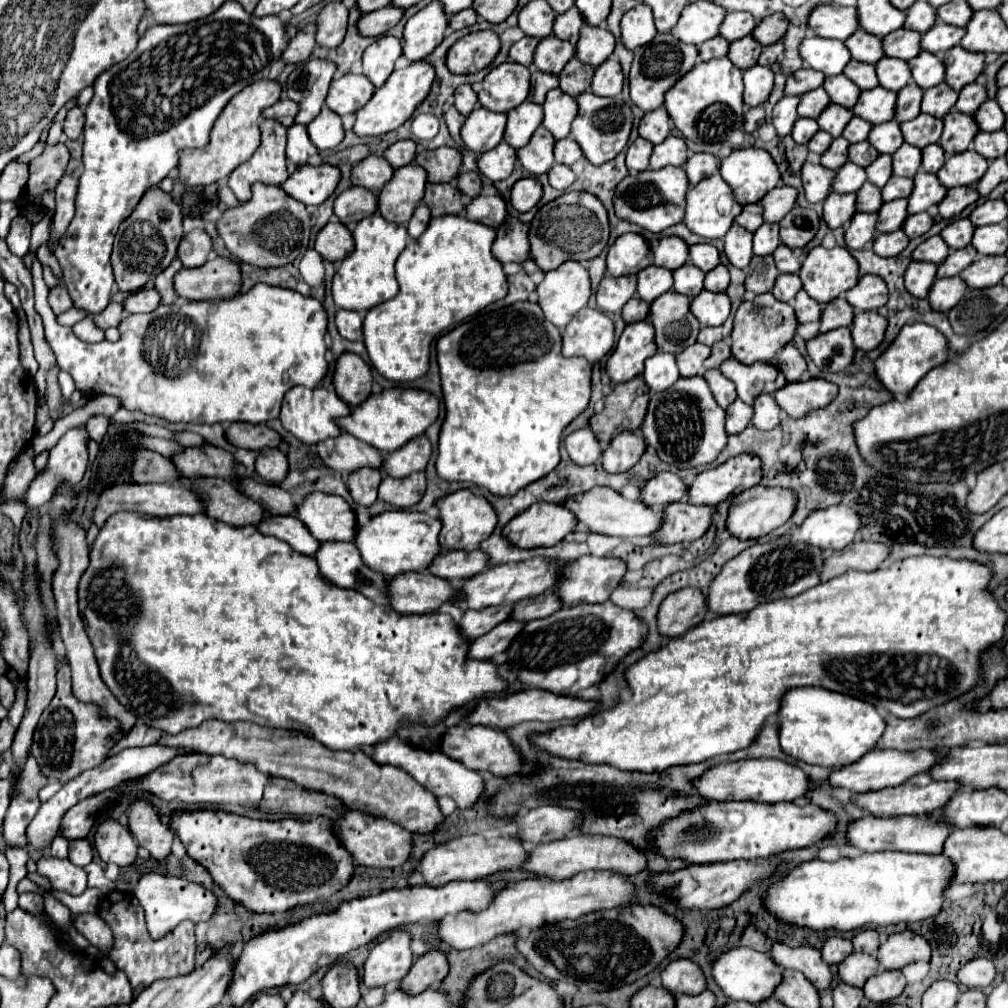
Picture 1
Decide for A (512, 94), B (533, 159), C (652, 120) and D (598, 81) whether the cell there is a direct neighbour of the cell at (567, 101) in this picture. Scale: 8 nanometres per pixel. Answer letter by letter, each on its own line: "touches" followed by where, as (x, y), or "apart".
A: apart
B: touches (548, 130)
C: apart
D: apart

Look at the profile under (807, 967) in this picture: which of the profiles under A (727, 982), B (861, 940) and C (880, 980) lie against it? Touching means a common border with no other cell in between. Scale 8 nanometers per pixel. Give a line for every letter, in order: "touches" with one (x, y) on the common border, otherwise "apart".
A: touches (774, 961)
B: apart
C: apart

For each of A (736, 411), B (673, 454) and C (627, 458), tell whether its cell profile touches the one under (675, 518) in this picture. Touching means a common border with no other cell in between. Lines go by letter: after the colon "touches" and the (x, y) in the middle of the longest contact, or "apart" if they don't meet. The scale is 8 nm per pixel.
A: apart
B: apart
C: apart

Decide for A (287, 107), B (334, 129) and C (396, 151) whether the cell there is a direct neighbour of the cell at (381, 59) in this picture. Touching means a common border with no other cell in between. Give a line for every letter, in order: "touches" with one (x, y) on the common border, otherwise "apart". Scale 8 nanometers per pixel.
A: apart
B: apart
C: apart

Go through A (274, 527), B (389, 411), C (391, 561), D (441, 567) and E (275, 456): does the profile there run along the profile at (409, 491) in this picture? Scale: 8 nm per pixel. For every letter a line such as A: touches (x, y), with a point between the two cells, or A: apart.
A: apart
B: apart
C: touches (403, 508)
D: apart
E: apart

